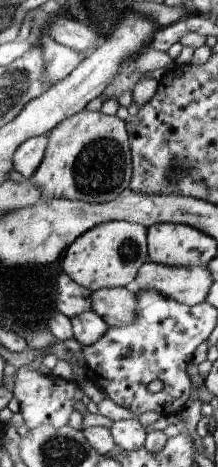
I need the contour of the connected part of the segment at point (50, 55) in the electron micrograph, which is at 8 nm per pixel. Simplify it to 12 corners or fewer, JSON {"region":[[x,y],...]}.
{"region":[[42,30],[46,76],[55,85],[92,50],[78,52]]}

